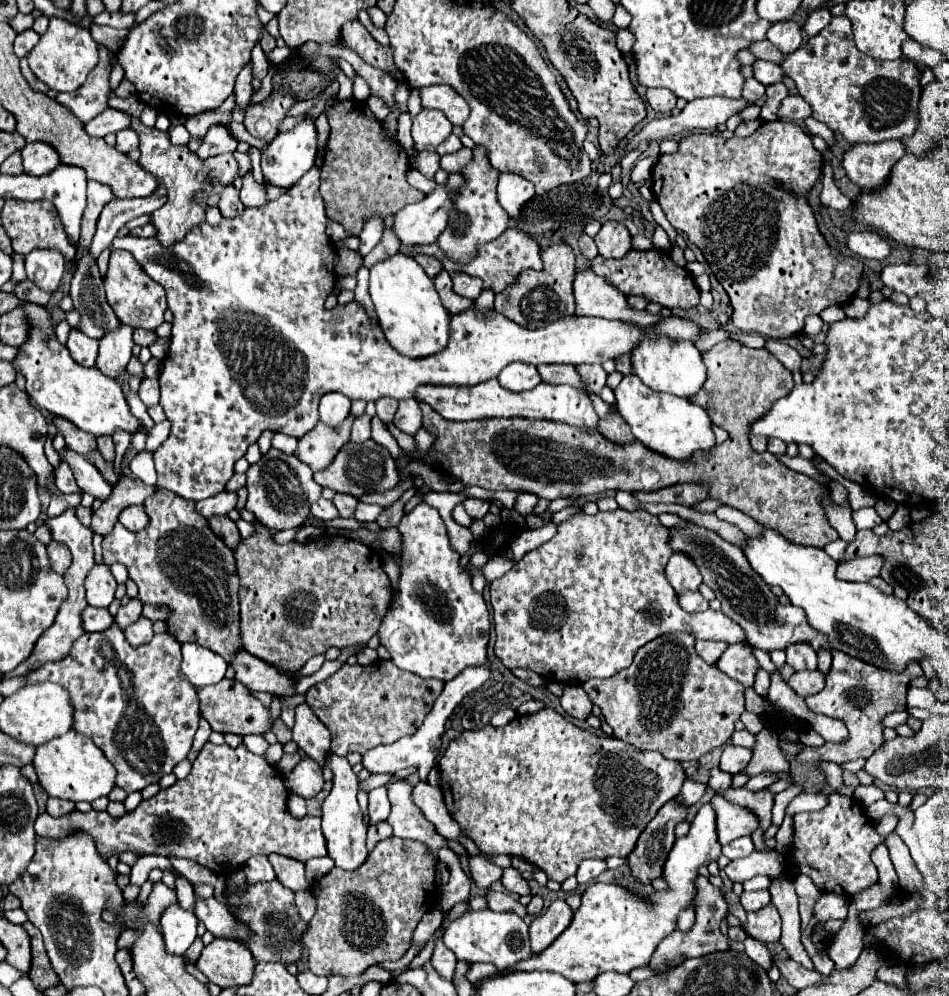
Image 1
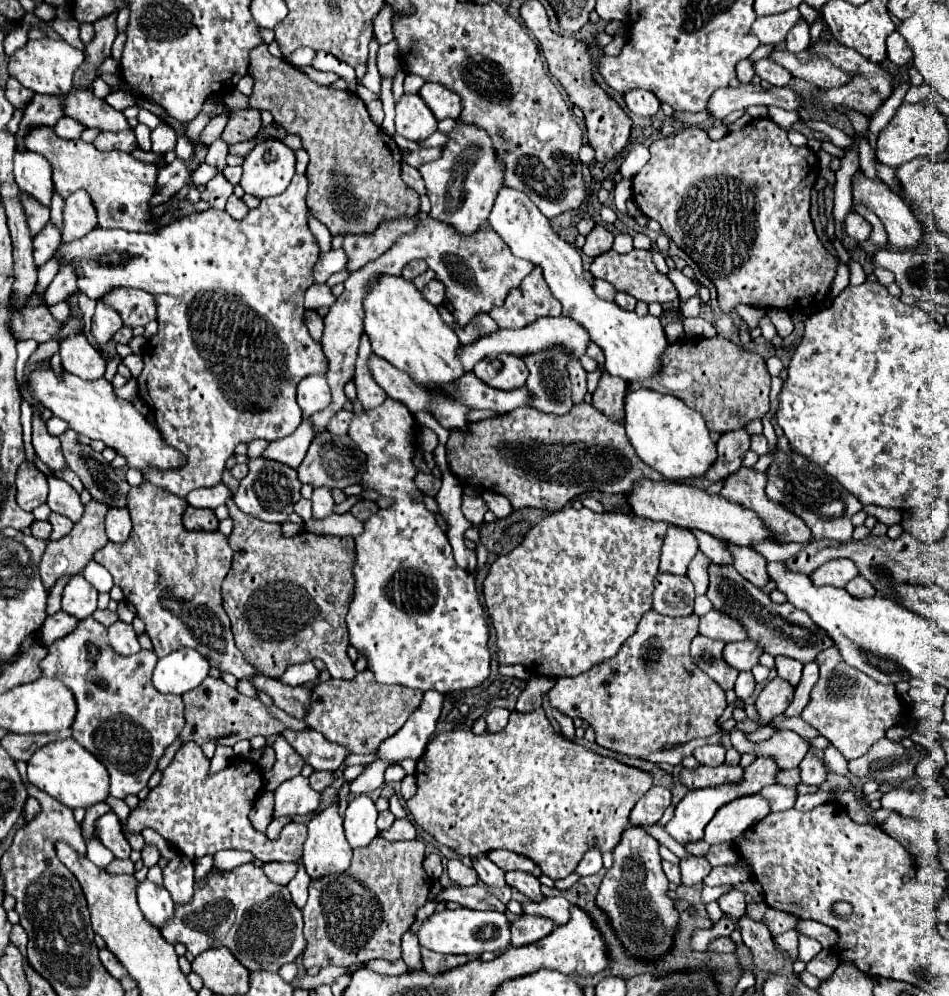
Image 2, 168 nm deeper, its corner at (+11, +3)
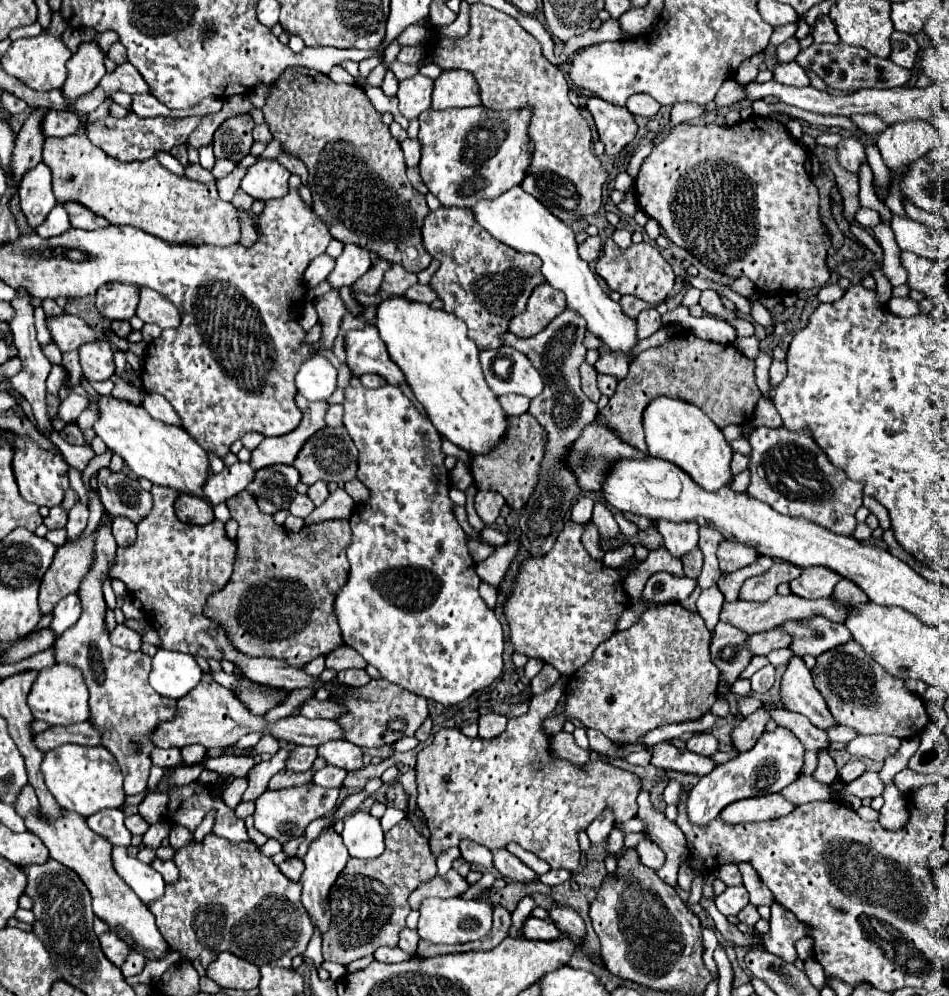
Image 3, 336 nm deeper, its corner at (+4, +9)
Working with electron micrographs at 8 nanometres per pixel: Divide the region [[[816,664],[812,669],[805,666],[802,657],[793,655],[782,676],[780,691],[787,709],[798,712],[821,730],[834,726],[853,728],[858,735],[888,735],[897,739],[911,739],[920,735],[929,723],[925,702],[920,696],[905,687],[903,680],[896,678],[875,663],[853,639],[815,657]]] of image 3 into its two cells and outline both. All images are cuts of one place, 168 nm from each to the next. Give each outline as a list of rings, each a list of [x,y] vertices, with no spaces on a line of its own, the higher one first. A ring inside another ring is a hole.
[[[853,639],[815,657],[816,664],[810,669],[815,688],[825,699],[836,723],[853,728],[858,735],[888,735],[897,739],[911,739],[920,735],[929,723],[925,702],[920,696],[905,687],[903,680],[896,678],[875,663]]]
[[[793,655],[782,676],[780,691],[787,709],[798,712],[821,730],[838,726],[825,699],[815,688],[811,671],[802,657]]]

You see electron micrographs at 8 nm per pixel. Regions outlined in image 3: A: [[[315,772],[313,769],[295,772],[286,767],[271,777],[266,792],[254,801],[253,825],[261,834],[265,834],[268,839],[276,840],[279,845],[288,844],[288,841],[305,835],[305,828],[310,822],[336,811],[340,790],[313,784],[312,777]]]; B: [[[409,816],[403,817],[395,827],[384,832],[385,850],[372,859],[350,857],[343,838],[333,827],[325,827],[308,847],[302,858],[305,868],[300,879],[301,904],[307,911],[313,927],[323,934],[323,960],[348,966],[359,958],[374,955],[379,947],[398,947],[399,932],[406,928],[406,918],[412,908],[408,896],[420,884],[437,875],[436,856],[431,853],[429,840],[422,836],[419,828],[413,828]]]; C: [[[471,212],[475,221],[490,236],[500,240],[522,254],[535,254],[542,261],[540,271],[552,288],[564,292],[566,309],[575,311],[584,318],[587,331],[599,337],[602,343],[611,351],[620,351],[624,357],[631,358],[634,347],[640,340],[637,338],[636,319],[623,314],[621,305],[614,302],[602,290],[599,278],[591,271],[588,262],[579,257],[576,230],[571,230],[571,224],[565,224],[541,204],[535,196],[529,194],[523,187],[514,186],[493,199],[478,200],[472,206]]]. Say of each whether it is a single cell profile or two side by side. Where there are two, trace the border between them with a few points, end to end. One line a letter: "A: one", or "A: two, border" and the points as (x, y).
A: two, border (311, 783), (275, 789), (269, 788), (267, 790)
B: two, border (349, 856), (344, 868), (329, 890), (328, 904), (331, 917), (329, 926), (324, 934)
C: one

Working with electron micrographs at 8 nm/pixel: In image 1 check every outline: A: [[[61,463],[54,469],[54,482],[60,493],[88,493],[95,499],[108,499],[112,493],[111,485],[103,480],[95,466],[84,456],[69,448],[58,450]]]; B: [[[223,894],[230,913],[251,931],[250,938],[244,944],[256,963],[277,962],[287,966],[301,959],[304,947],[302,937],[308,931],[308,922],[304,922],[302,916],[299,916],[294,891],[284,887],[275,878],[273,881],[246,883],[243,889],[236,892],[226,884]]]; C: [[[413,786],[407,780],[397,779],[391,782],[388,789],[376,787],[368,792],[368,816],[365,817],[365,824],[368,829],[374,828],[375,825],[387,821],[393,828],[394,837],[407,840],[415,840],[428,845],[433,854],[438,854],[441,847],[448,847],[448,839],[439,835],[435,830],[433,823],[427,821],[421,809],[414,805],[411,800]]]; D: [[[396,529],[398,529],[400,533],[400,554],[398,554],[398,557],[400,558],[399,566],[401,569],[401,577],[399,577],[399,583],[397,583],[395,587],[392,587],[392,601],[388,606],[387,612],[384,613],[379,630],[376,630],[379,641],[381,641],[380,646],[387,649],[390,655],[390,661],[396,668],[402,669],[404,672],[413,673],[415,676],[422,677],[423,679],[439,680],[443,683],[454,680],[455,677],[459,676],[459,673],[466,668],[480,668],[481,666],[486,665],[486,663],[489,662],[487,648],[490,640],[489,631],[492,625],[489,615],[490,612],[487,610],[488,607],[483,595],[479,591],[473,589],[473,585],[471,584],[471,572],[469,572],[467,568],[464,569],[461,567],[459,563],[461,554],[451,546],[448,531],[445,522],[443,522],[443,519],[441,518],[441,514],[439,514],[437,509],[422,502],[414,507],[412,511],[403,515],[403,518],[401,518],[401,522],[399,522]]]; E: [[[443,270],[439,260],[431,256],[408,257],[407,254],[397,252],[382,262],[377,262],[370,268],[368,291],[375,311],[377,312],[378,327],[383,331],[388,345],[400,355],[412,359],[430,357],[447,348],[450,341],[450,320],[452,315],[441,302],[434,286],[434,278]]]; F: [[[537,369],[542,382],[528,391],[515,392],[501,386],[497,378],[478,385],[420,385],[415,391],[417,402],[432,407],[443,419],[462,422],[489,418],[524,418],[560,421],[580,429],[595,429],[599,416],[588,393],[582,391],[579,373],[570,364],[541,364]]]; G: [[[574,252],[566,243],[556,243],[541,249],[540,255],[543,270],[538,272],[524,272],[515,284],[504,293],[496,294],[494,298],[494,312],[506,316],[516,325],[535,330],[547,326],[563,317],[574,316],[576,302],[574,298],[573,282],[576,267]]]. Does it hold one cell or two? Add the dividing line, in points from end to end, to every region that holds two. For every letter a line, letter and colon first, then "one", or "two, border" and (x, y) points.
A: two, border (61, 462), (63, 461), (70, 469), (75, 484), (80, 490)
B: one
C: two, border (388, 789), (389, 813), (386, 820)
D: one
E: two, border (416, 258), (416, 262), (422, 270), (433, 280)
F: two, border (542, 382), (546, 381), (552, 384), (566, 383), (581, 390)
G: one

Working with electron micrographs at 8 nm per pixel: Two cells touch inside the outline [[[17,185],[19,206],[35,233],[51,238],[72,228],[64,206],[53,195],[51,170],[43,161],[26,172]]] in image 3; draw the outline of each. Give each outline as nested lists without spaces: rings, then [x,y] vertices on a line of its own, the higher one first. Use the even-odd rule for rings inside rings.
[[[41,161],[26,172],[17,185],[19,206],[26,216],[27,224],[36,229],[58,204],[52,192],[51,170]]]
[[[58,203],[51,212],[49,212],[43,224],[40,224],[34,231],[41,237],[51,238],[52,236],[59,236],[59,234],[67,232],[69,228],[72,228],[69,216],[64,206]]]

